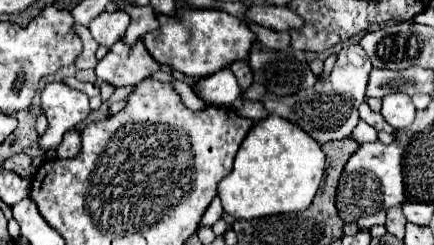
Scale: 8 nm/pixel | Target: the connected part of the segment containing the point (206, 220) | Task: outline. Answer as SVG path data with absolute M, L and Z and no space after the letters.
M214 198L212 200L212 204L206 208L206 212L204 212L204 216L202 216L202 220L200 220L200 226L202 228L206 228L206 226L212 226L220 216L222 216L222 206L220 206L220 198Z

